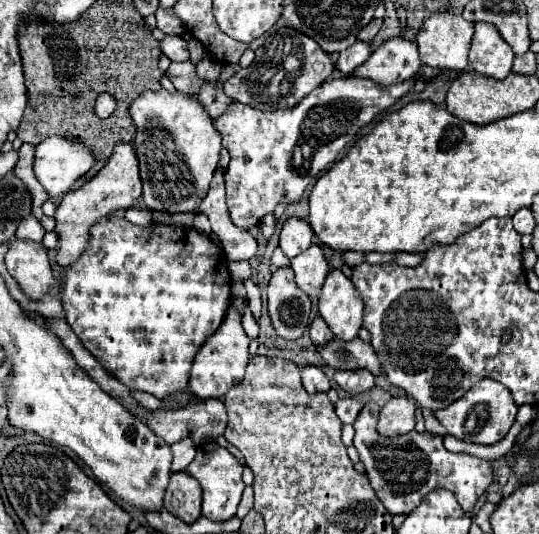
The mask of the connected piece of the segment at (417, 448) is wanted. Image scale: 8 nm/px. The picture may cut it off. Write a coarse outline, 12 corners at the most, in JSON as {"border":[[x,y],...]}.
{"border":[[367,402],[353,446],[391,514],[435,488],[469,512],[493,482],[489,460],[411,434],[411,450],[375,430]]}

